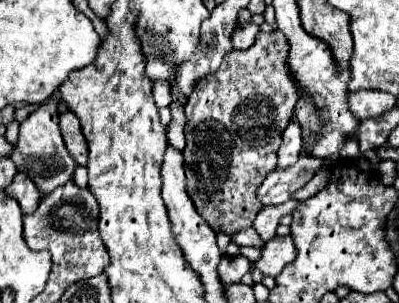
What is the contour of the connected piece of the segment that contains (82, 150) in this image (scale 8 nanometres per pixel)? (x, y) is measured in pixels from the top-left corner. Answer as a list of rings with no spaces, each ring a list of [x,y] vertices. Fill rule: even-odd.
[[[74,112],[60,114],[60,128],[62,128],[62,138],[64,138],[66,148],[72,154],[72,158],[80,166],[86,166],[86,162],[88,162],[88,144],[84,140],[78,116]]]

